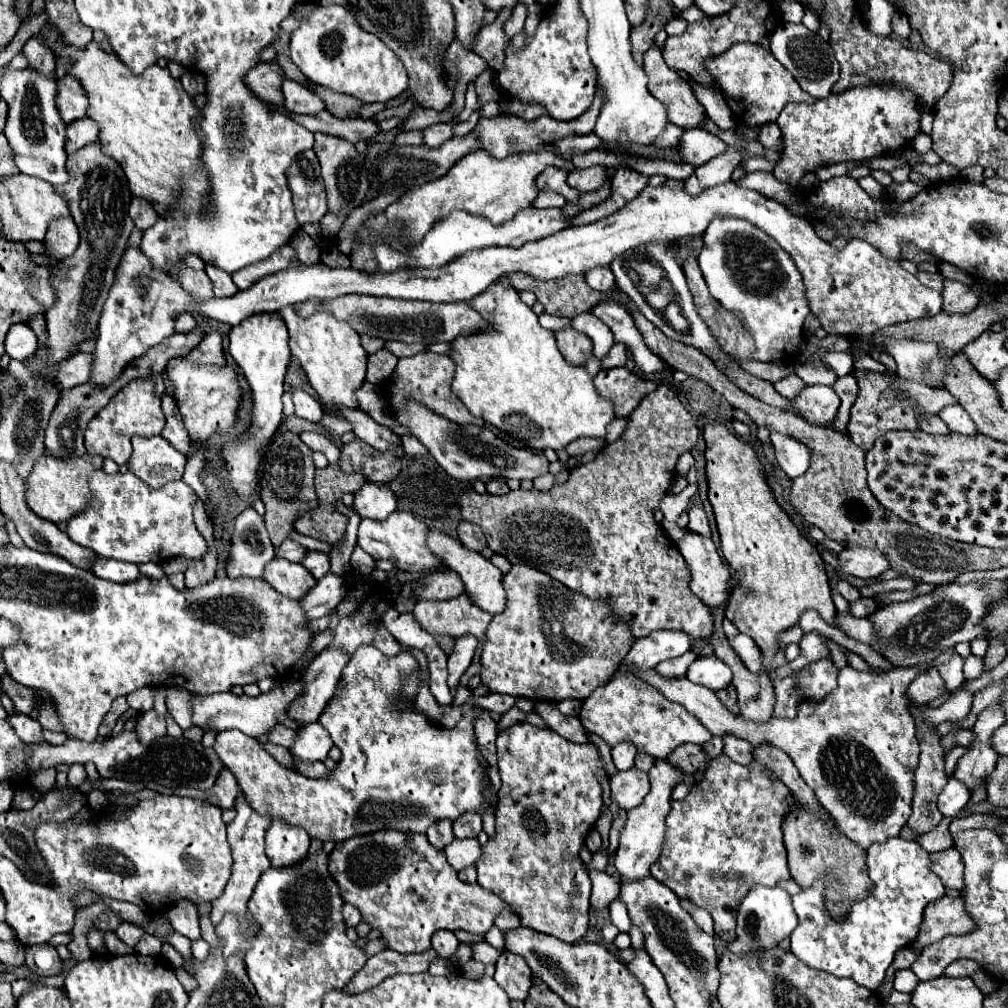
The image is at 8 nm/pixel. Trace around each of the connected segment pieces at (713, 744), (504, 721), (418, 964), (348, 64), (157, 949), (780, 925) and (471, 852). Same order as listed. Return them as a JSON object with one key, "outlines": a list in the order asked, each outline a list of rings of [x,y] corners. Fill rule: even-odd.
{"outlines":[[[[712,737],[708,743],[704,743],[704,745],[702,745],[702,749],[704,749],[704,753],[706,753],[706,757],[708,757],[708,759],[718,757],[718,755],[722,753],[722,747],[724,747],[724,743],[722,743],[722,739],[720,739],[720,737]]],[[[512,707],[510,711],[506,711],[506,713],[502,715],[502,719],[500,719],[500,723],[498,723],[498,729],[512,727],[512,725],[518,723],[518,721],[526,721],[526,717],[528,717],[526,711],[522,711],[522,709],[518,709],[518,707]]],[[[392,949],[380,951],[368,959],[360,975],[356,975],[348,983],[348,987],[344,987],[344,991],[348,995],[356,995],[356,993],[364,993],[376,987],[380,981],[396,973],[424,973],[428,971],[430,961],[434,961],[436,957],[438,955],[430,953],[430,949],[426,953],[408,953],[408,955],[402,955]]],[[[320,5],[310,15],[300,19],[300,25],[290,35],[290,59],[306,75],[306,79],[330,87],[338,93],[352,95],[364,103],[386,103],[406,91],[408,75],[402,61],[372,33],[366,33],[350,11],[340,5]]],[[[146,933],[140,939],[136,951],[141,955],[155,956],[161,953],[162,942],[155,936]]],[[[752,887],[744,897],[738,911],[738,927],[736,941],[728,945],[728,949],[740,955],[754,955],[754,949],[768,949],[778,945],[784,937],[788,937],[798,925],[796,913],[792,911],[790,895],[780,887]]],[[[454,839],[452,843],[448,843],[448,847],[444,847],[444,853],[446,853],[448,863],[456,871],[470,867],[470,865],[476,865],[476,861],[482,855],[480,843],[476,839]]]]}

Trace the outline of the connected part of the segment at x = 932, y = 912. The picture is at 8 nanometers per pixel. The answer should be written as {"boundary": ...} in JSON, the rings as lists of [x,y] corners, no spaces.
{"boundary":[[[948,897],[936,899],[926,907],[924,927],[920,927],[920,941],[912,943],[914,949],[924,949],[926,945],[940,941],[946,935],[962,935],[972,933],[976,929],[974,919],[966,913],[964,897]]]}

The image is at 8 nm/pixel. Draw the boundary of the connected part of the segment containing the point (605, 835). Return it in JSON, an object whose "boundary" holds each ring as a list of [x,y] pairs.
{"boundary":[[[605,807],[602,811],[601,816],[595,824],[596,830],[601,834],[603,844],[601,849],[604,850],[609,845],[609,831],[611,829],[612,814],[609,810],[609,807]]]}

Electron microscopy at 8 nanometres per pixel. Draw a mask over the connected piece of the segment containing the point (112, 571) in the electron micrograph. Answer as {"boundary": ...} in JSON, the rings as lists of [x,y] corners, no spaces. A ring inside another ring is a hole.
{"boundary":[[[104,557],[96,559],[96,571],[92,573],[100,579],[114,581],[114,583],[132,583],[132,581],[142,579],[138,565],[116,561],[116,559],[104,559]]]}

